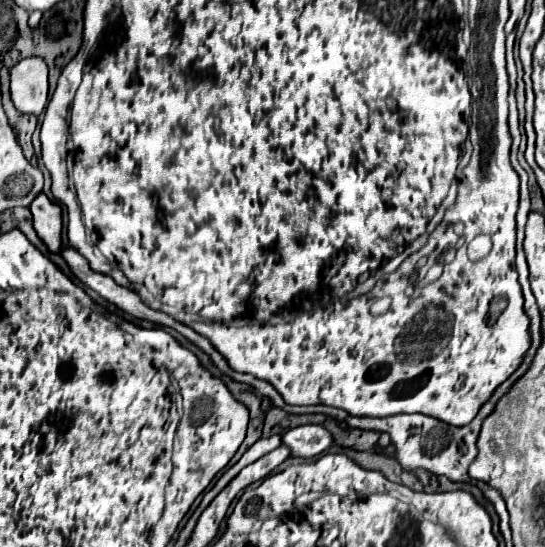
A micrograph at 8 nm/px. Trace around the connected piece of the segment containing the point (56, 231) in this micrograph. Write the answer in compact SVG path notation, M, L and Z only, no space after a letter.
M40 192L30 204L30 212L34 216L34 230L48 246L50 252L60 252L62 246L62 210L56 202L48 200L44 192Z

